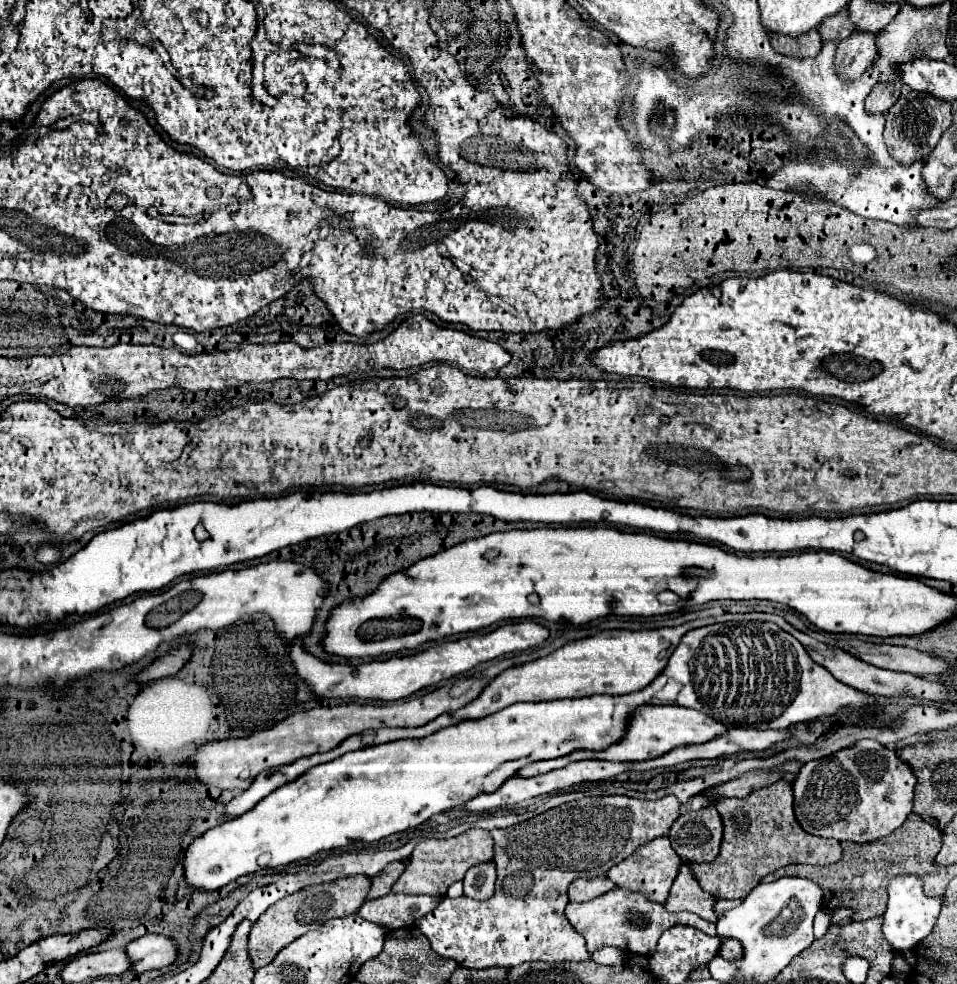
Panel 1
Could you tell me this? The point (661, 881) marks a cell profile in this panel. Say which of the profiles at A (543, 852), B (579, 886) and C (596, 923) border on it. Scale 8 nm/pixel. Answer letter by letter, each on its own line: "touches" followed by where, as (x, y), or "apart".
A: touches (633, 852)
B: touches (611, 880)
C: touches (639, 892)

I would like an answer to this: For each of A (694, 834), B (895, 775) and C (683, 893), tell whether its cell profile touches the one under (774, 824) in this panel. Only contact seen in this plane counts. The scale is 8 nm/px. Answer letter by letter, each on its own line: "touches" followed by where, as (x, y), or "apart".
A: touches (721, 839)
B: touches (800, 824)
C: touches (699, 884)

